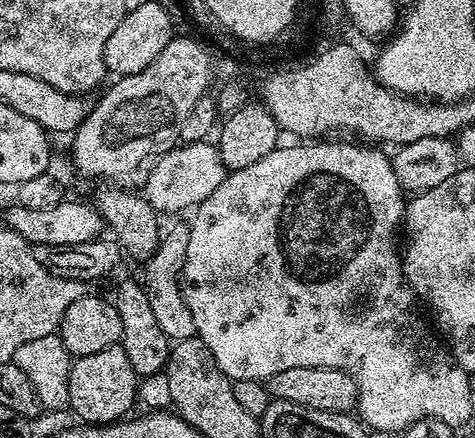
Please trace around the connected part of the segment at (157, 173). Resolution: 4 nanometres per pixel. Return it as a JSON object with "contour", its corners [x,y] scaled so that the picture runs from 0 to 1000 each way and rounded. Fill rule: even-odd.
{"contour":[[[436,320],[377,329],[316,372],[297,441],[337,491],[377,489],[383,479],[402,484],[440,447],[448,447],[448,438],[457,438],[465,411],[478,404],[480,395],[461,354],[459,331]]]}

